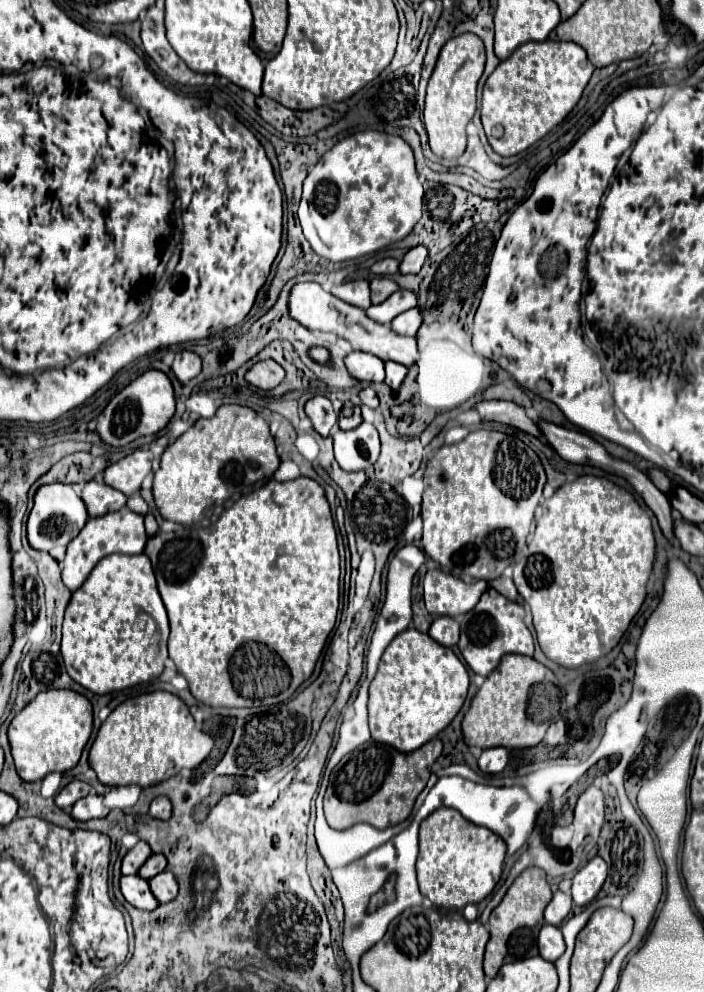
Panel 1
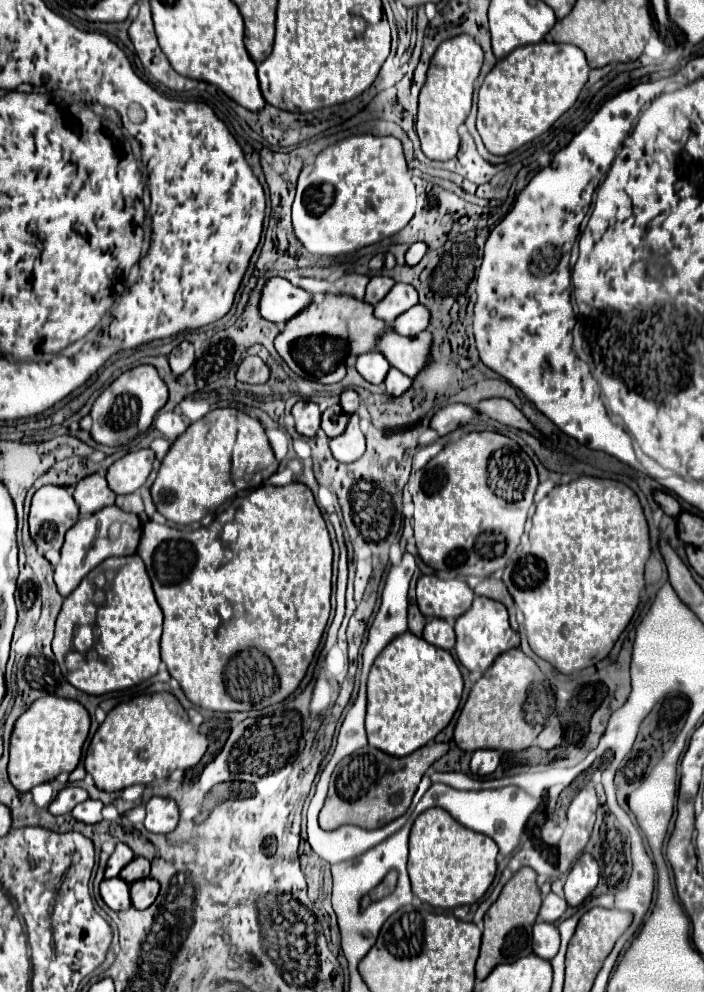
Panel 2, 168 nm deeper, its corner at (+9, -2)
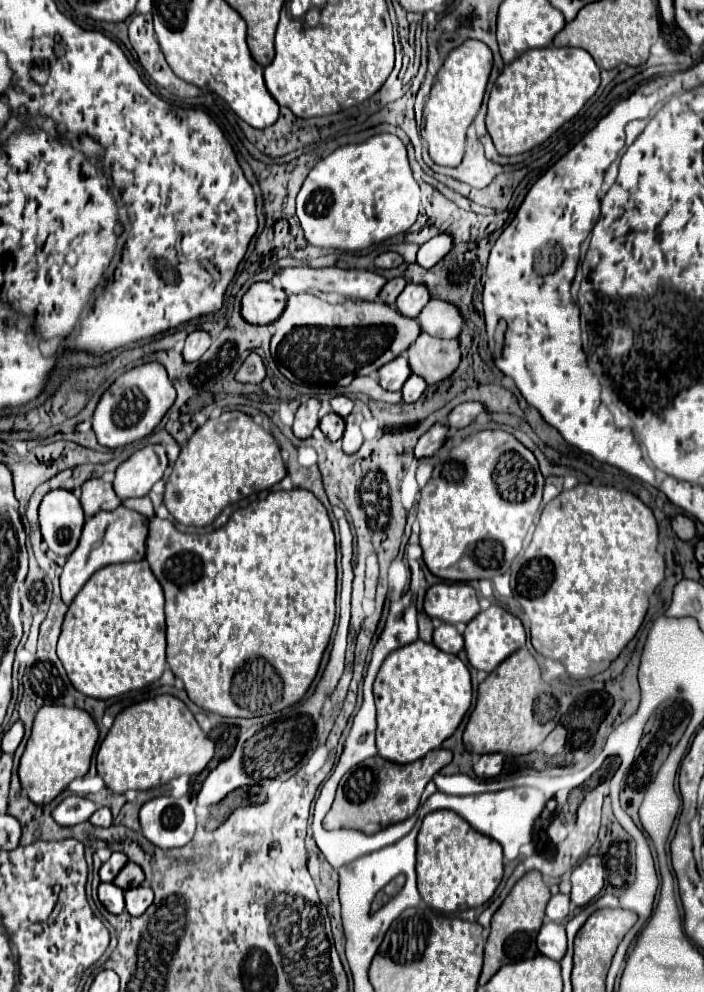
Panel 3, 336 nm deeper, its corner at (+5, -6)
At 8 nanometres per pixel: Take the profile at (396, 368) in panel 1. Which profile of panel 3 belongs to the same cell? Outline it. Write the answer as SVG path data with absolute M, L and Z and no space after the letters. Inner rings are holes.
M410 376L410 380L406 380L402 394L404 394L404 402L416 402L426 390L426 380L422 380L420 376Z

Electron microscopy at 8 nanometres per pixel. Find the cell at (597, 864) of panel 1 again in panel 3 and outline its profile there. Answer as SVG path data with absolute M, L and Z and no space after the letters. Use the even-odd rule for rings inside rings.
M588 856L574 872L572 872L572 902L576 906L588 904L605 883L605 866L598 856Z

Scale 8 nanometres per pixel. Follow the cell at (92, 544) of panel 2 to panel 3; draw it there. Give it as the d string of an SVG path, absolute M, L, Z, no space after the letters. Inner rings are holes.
M118 506L112 512L98 512L92 516L82 530L80 544L72 556L68 556L62 576L60 576L60 588L62 588L62 600L64 604L70 604L74 596L82 590L82 586L88 582L88 578L108 566L118 562L130 562L130 560L142 560L146 552L146 536L148 536L148 518L142 516L136 510L128 510L124 506Z

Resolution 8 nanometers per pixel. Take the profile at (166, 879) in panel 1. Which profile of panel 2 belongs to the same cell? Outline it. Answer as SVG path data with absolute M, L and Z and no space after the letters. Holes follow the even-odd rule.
M144 878L144 880L136 880L134 884L130 884L130 896L132 896L132 906L138 910L148 908L156 896L158 896L160 884L154 878Z

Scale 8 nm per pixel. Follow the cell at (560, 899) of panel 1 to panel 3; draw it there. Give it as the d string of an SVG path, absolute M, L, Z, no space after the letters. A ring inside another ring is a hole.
M564 894L552 896L546 906L546 918L552 922L564 922L568 916L570 916L570 898Z

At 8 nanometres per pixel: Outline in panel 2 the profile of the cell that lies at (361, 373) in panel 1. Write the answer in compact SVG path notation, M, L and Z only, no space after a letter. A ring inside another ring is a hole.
M380 352L360 354L360 356L356 358L356 364L354 364L354 366L356 366L358 374L360 374L364 380L372 382L372 384L380 384L380 382L384 380L388 368L390 368L388 360L384 360L384 356L382 356Z

